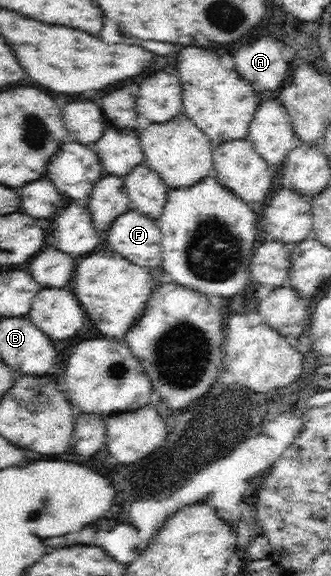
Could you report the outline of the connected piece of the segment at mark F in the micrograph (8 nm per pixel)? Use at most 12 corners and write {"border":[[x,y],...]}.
{"border":[[129,208],[110,224],[107,242],[138,266],[162,264],[153,217]]}

